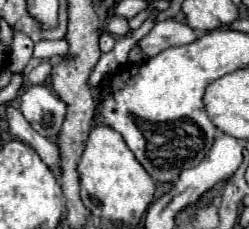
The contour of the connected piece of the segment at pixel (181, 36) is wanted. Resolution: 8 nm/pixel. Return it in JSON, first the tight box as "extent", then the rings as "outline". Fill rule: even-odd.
{"extent":[138,21,198,57],"outline":[[[160,21],[152,27],[152,31],[142,41],[138,41],[138,45],[148,53],[148,57],[154,57],[162,49],[188,45],[196,39],[198,39],[198,33],[194,29],[190,29],[186,23]]]}

